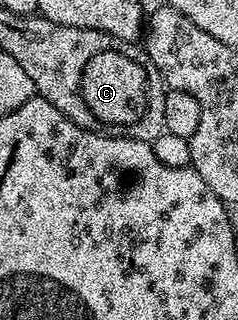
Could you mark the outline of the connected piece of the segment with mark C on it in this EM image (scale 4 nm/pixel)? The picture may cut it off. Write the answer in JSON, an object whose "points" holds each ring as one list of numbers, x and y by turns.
{"points":[[93,31,93,35,96,35,95,39,97,39,97,34,99,34,99,41,93,43,93,49,89,51,89,57,83,59,83,65,81,65,79,75,77,75,77,93,73,93,73,95,77,95,77,99,79,99,79,101,83,103,83,107,87,109,87,115,89,115,89,129,95,133,105,133,109,137,128,137,129,139,133,139,133,131,135,131,135,127,139,127,141,121,149,115,149,109,153,107,153,101,155,101,155,87,153,87,151,73,149,73,149,62,151,62,151,60,149,59,146,48,140,47,136,42,122,41,108,33,98,33,97,31]]}

